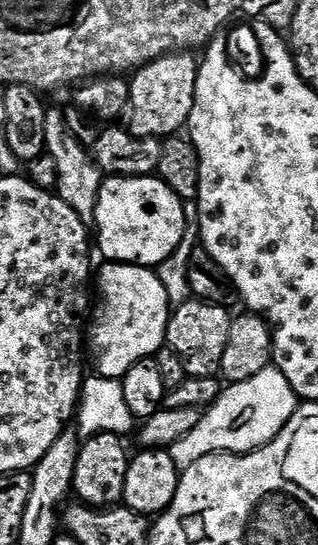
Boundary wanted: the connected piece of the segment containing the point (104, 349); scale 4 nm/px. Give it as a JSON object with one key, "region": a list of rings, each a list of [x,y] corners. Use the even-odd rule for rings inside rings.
{"region":[[[136,263],[104,264],[106,267],[95,275],[95,291],[101,294],[101,300],[96,300],[92,312],[93,324],[87,327],[87,351],[96,374],[108,379],[120,379],[131,370],[136,363],[152,360],[157,352],[166,346],[165,334],[169,328],[171,304],[167,297],[167,289],[163,289],[163,281],[159,281],[156,270],[139,267]]]}

